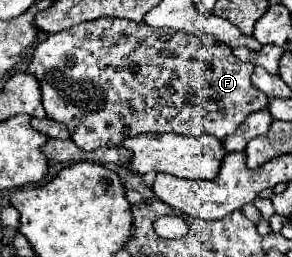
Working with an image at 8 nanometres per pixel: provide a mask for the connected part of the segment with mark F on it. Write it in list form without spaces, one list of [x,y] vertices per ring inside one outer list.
[[[101,18],[101,20],[91,20],[91,22],[83,22],[79,26],[73,26],[65,32],[57,32],[51,34],[47,40],[43,40],[31,58],[31,64],[27,68],[29,74],[33,74],[39,84],[41,84],[41,92],[43,92],[43,108],[47,112],[47,118],[55,120],[55,122],[63,122],[67,126],[67,130],[71,130],[71,140],[83,148],[83,150],[97,150],[97,148],[111,148],[111,146],[119,146],[125,138],[135,136],[139,132],[175,132],[175,134],[193,134],[193,136],[201,136],[201,134],[213,134],[215,138],[225,138],[229,134],[233,134],[237,130],[237,126],[253,112],[267,108],[269,98],[267,94],[263,94],[259,88],[253,86],[251,82],[251,74],[253,74],[253,64],[251,62],[241,62],[233,50],[229,46],[223,46],[223,42],[217,42],[215,38],[199,38],[199,36],[191,36],[191,34],[183,34],[183,32],[175,32],[175,30],[159,30],[159,28],[151,28],[145,22],[131,22],[125,18]]]

